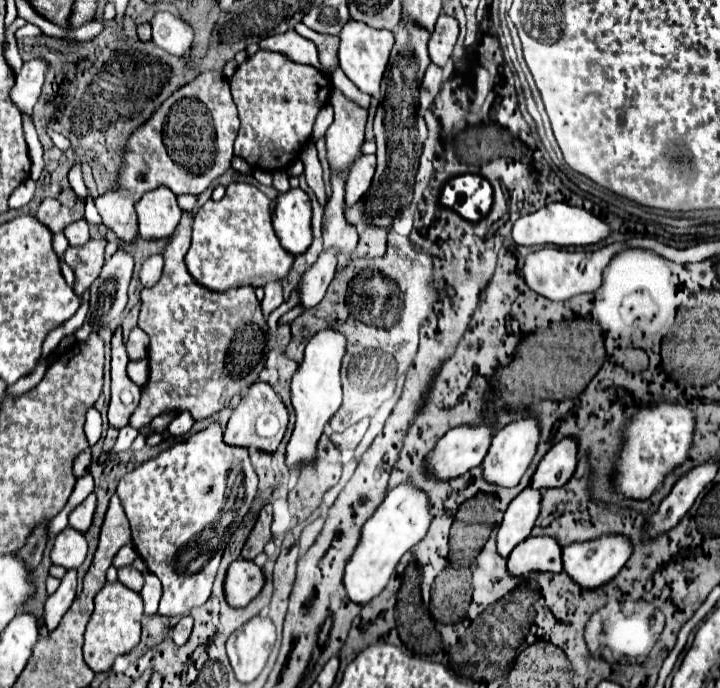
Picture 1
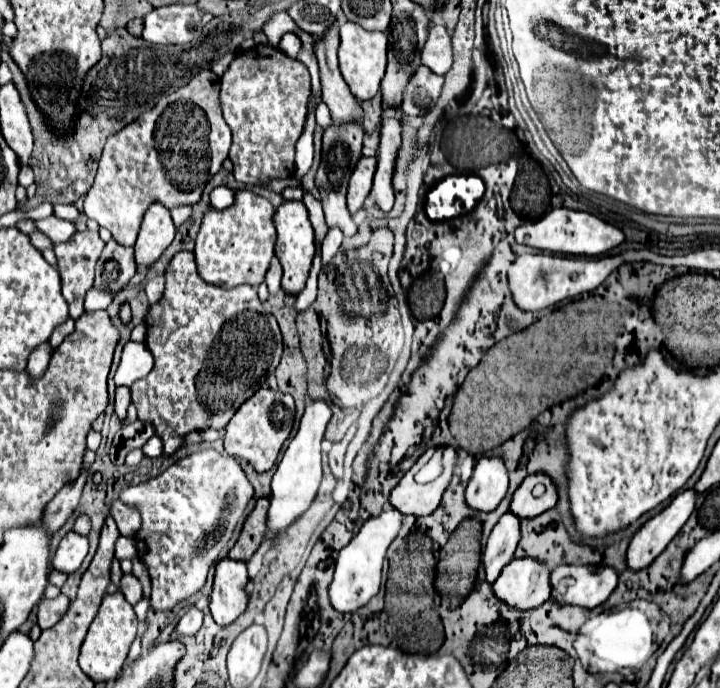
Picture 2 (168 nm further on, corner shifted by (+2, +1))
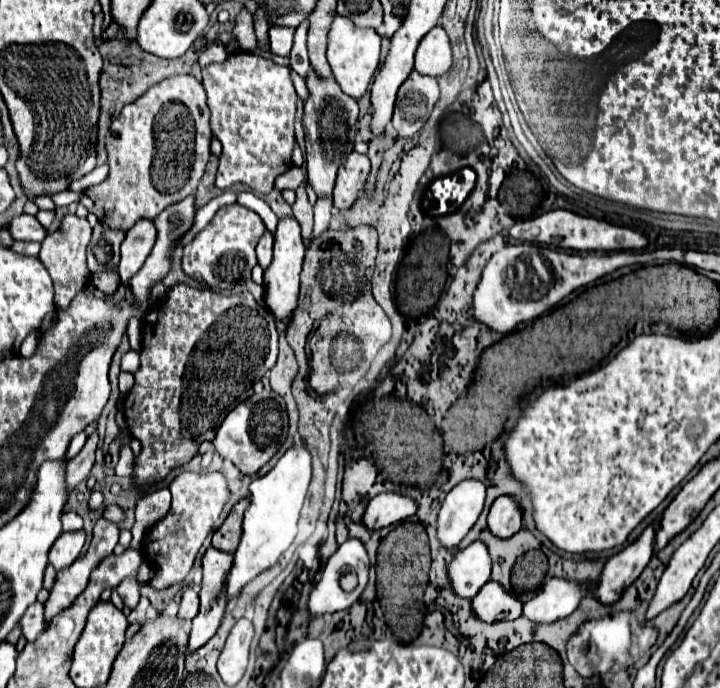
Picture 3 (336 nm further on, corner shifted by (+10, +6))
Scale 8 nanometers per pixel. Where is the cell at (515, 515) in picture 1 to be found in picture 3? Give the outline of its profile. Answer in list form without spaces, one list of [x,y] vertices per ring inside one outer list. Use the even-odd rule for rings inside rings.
[[[477,540],[465,550],[455,552],[453,560],[447,564],[449,584],[455,596],[471,600],[483,584],[489,582],[491,558],[487,548]]]

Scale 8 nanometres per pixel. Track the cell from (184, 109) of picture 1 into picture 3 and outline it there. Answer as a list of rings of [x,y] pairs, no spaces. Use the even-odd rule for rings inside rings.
[[[189,74],[165,78],[163,82],[151,86],[141,98],[127,104],[121,110],[119,118],[111,124],[111,130],[107,134],[109,176],[105,182],[87,188],[83,192],[81,204],[89,212],[93,212],[99,218],[99,222],[111,228],[129,230],[141,218],[155,220],[157,214],[161,214],[167,206],[183,200],[193,190],[197,190],[205,164],[211,156],[211,150],[209,150],[211,136],[213,134],[209,126],[209,108],[205,102],[203,84]]]

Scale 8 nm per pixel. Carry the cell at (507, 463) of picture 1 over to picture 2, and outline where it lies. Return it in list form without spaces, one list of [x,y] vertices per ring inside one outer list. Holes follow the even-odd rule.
[[[501,455],[479,457],[465,499],[471,509],[493,511],[509,489],[509,473]]]

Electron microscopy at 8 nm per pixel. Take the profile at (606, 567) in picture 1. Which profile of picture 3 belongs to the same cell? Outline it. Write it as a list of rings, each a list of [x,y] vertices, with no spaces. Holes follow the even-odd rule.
[[[549,578],[543,582],[543,588],[523,604],[523,616],[533,624],[551,624],[563,620],[591,590],[593,584],[583,586],[563,578]]]

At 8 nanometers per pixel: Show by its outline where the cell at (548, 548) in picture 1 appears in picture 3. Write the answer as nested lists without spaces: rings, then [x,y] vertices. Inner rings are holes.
[[[487,582],[471,600],[471,610],[481,622],[501,622],[517,620],[523,604],[515,592],[503,590],[497,582]]]

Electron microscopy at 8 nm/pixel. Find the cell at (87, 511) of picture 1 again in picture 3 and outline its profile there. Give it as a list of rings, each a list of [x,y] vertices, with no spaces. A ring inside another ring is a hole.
[[[77,512],[63,514],[63,532],[75,532],[83,528],[83,518]]]

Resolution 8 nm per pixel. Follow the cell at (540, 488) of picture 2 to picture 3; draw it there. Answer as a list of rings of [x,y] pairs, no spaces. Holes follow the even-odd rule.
[[[501,496],[493,502],[487,516],[487,528],[497,538],[511,538],[521,530],[521,510],[513,498]]]

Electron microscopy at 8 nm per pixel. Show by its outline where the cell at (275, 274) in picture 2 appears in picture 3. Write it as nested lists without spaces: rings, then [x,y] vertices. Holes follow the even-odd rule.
[[[265,232],[257,244],[257,258],[261,268],[267,268],[271,264],[271,250],[273,250],[273,234]]]

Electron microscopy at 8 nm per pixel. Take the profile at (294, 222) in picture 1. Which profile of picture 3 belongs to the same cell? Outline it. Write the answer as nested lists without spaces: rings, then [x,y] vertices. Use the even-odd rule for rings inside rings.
[[[295,218],[279,220],[279,226],[275,230],[275,248],[273,248],[273,262],[265,270],[263,284],[265,284],[265,304],[269,312],[275,316],[275,320],[291,322],[293,310],[297,310],[297,298],[299,298],[299,274],[301,264],[305,256],[305,244],[301,240],[301,228]]]

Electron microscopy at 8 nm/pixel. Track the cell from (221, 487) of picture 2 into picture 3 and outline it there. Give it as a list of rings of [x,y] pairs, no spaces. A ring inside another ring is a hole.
[[[189,470],[181,472],[171,484],[171,494],[173,502],[169,514],[149,528],[145,546],[141,546],[145,560],[157,572],[157,576],[149,582],[157,590],[163,590],[175,582],[185,580],[203,540],[215,532],[219,524],[219,514],[229,498],[225,476],[221,472],[207,472],[207,470],[197,474]]]

